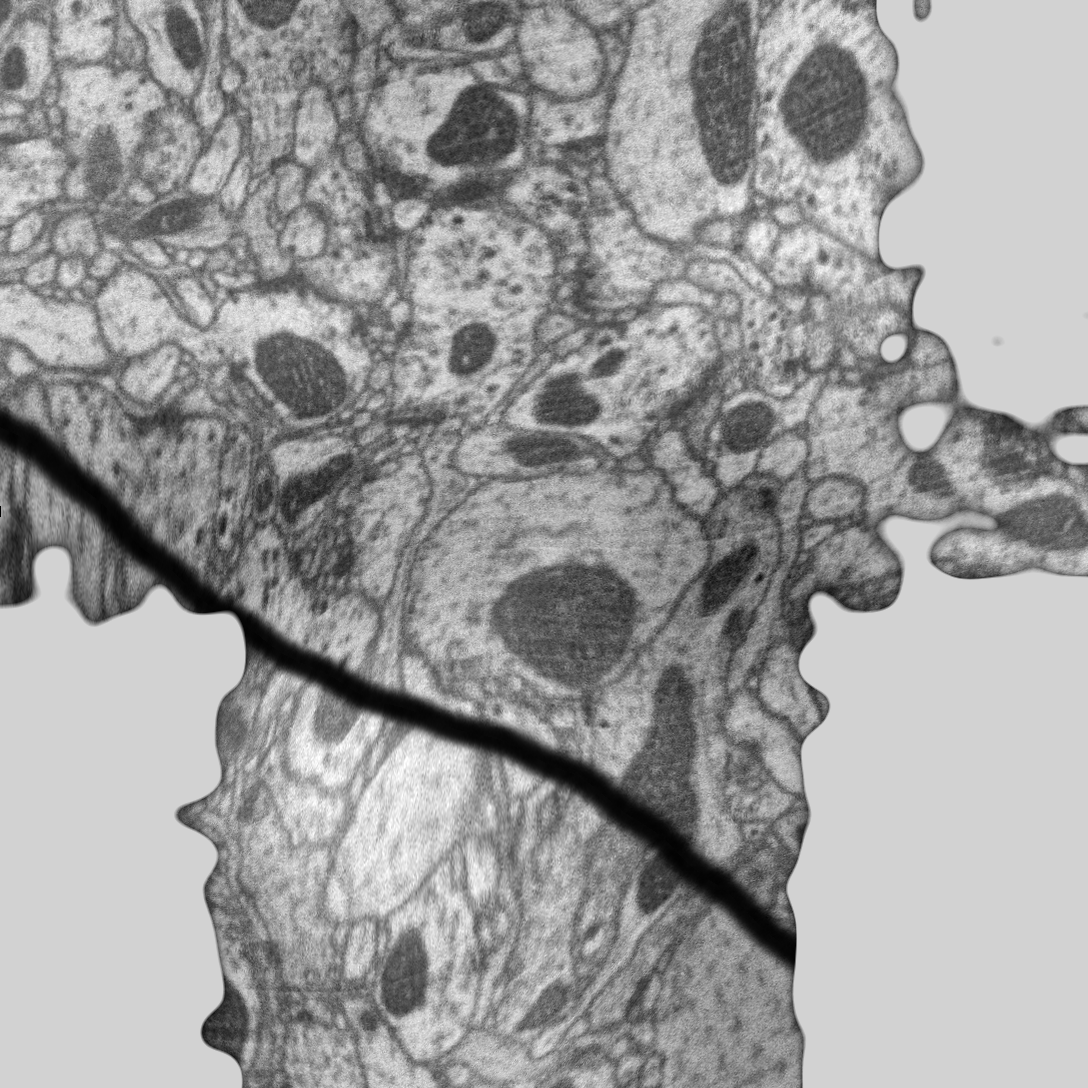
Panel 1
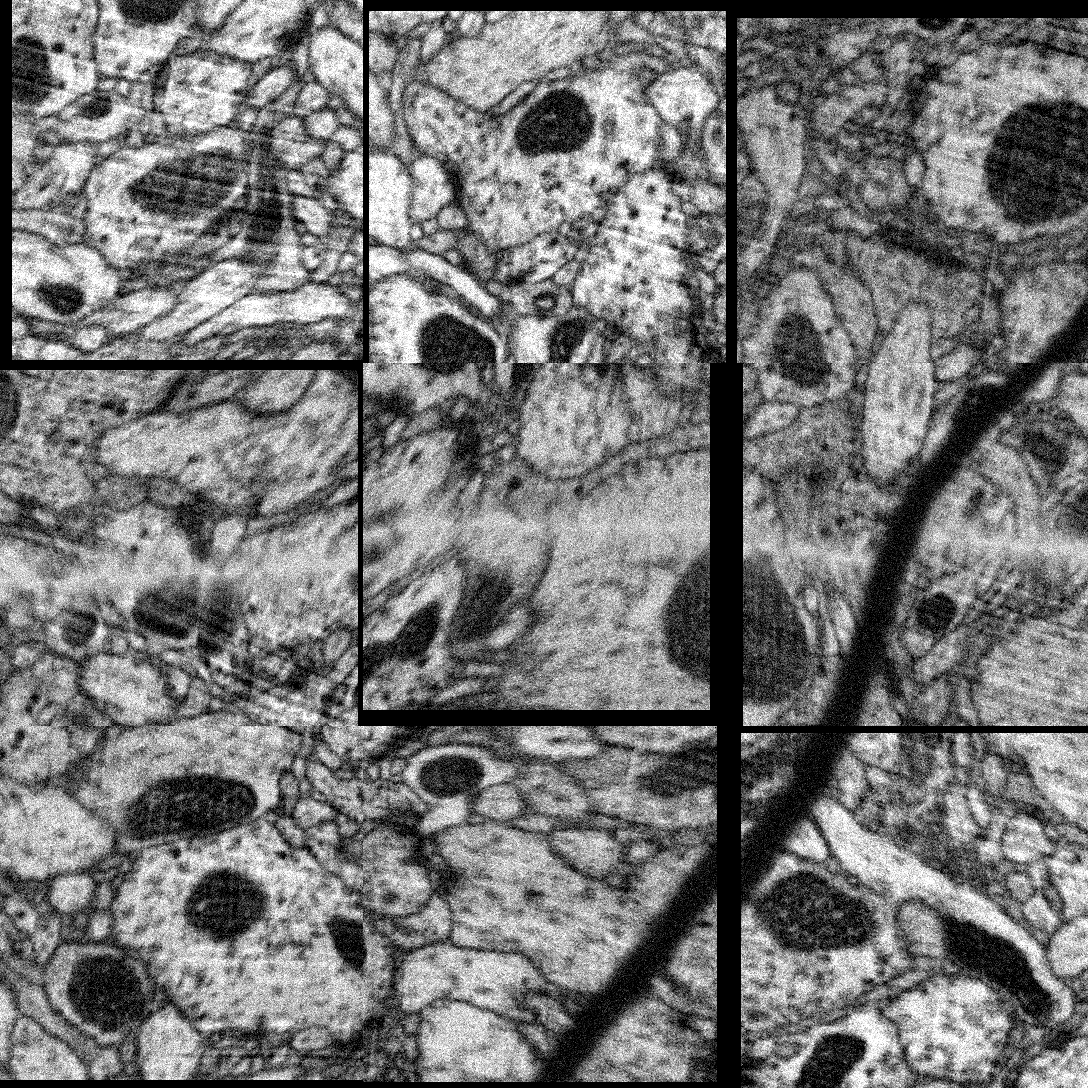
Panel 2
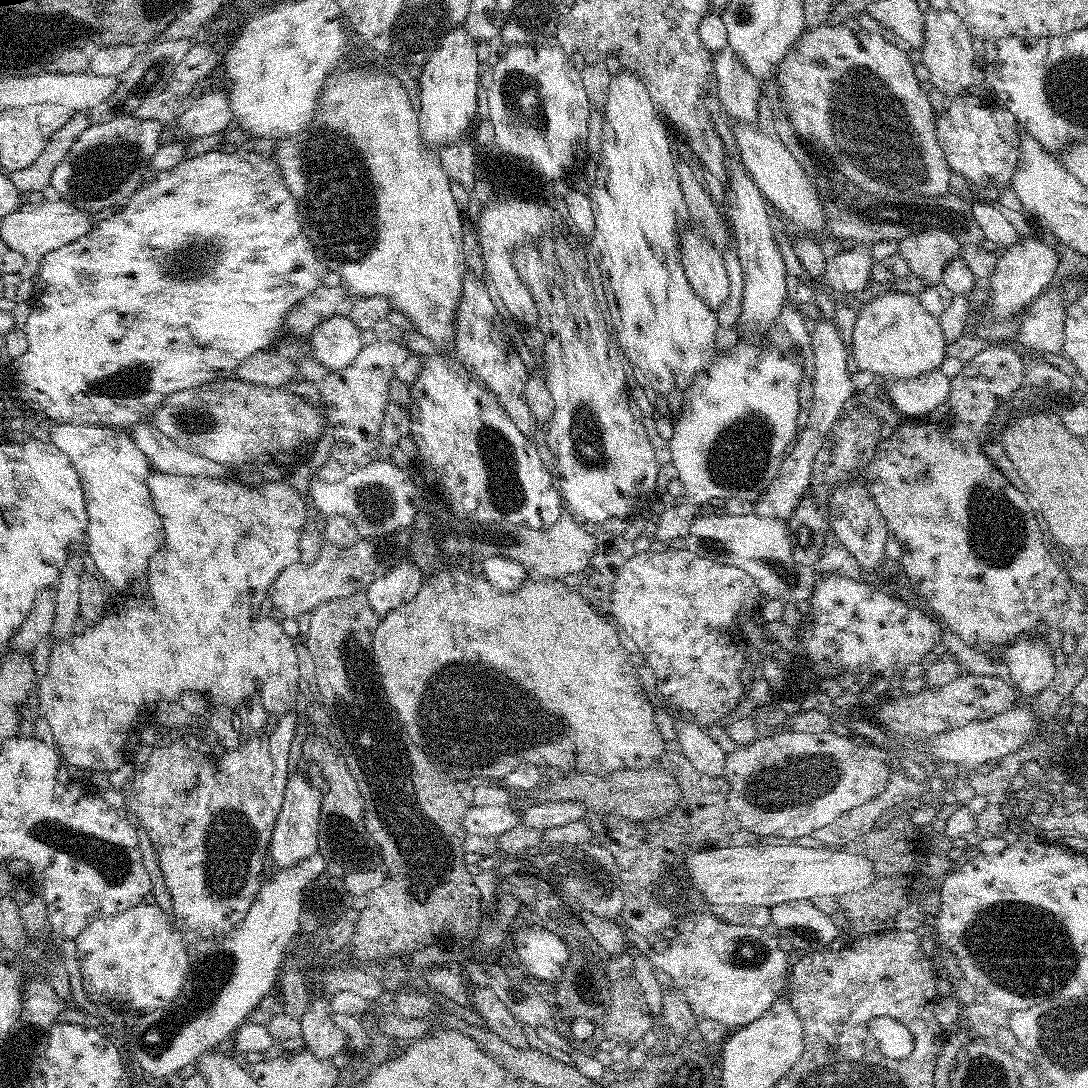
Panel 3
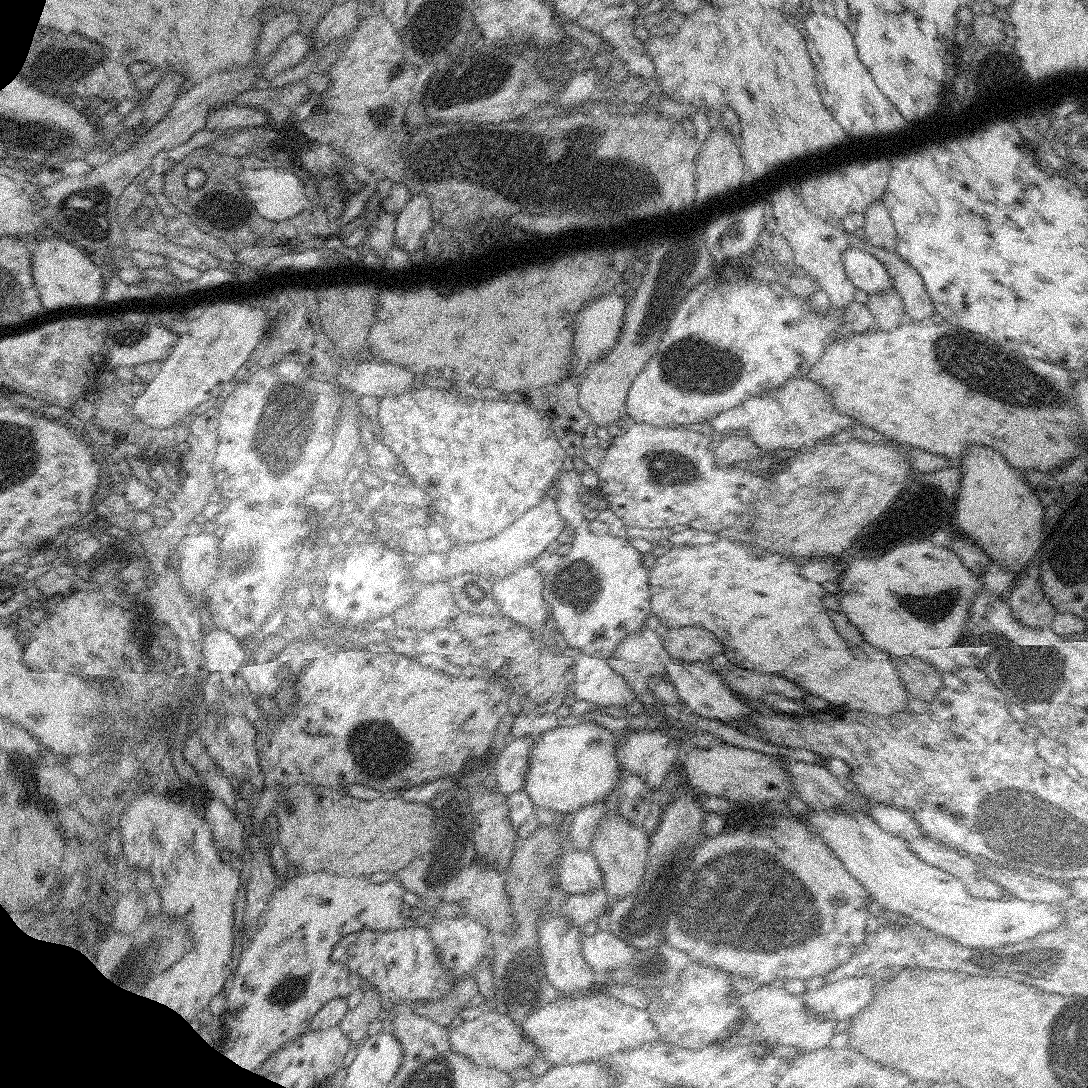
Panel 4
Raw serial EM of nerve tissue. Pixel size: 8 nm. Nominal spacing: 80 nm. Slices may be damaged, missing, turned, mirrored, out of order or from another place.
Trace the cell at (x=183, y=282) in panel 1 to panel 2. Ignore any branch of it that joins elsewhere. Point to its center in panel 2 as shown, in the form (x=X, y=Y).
(x=377, y=261)

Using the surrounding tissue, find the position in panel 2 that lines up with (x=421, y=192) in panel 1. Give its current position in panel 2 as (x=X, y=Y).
(x=207, y=551)

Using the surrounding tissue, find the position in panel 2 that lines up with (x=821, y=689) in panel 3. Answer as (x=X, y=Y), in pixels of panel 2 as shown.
(x=691, y=308)

